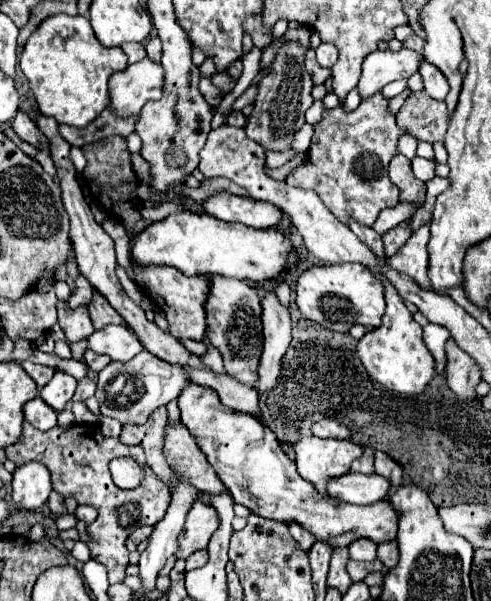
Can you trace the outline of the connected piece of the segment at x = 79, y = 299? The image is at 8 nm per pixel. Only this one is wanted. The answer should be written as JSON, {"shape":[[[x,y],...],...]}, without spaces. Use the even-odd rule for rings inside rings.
{"shape":[[[79,276],[75,280],[75,284],[77,284],[77,290],[75,290],[75,294],[71,294],[71,300],[69,300],[71,308],[75,308],[75,306],[89,306],[91,300],[93,300],[91,284],[87,284],[85,276]]]}

